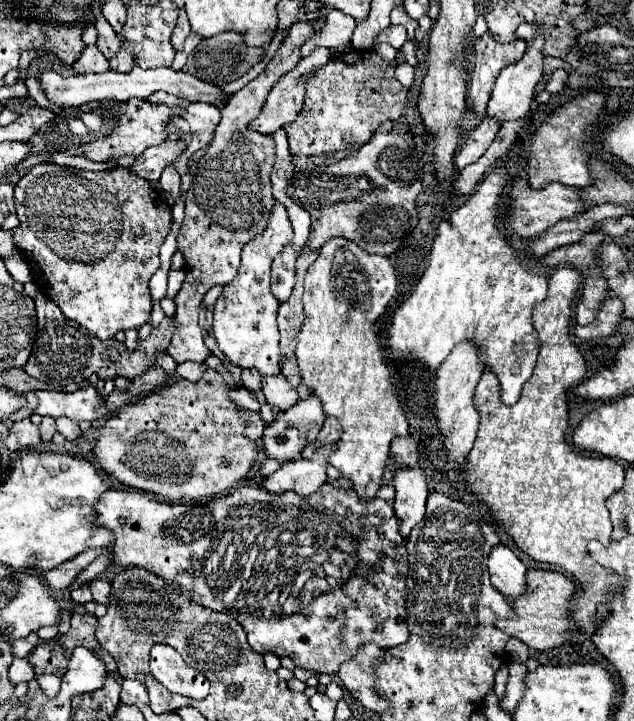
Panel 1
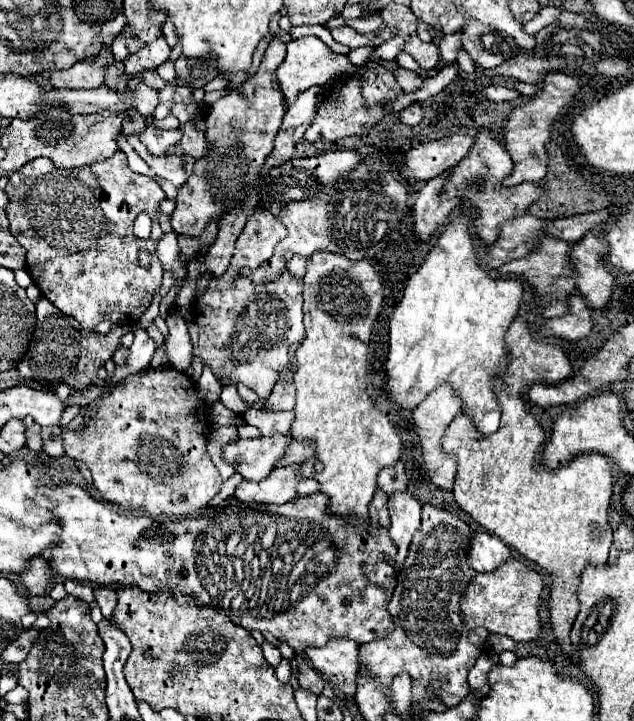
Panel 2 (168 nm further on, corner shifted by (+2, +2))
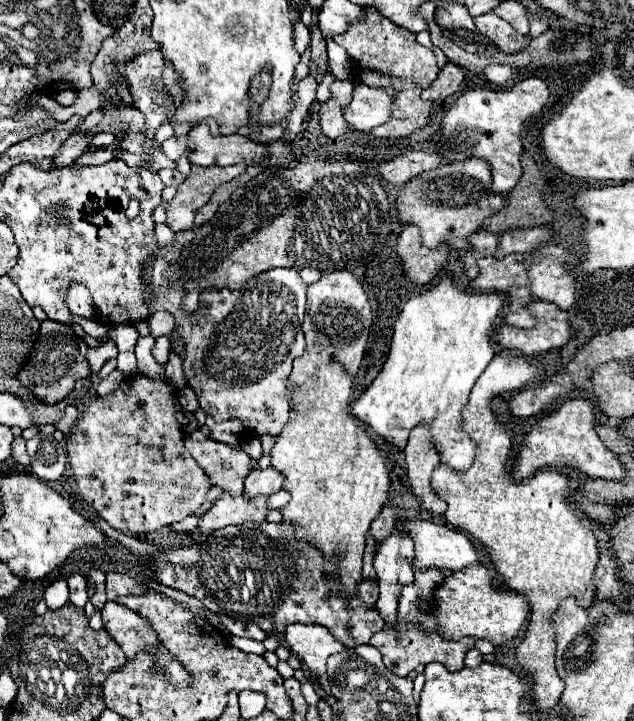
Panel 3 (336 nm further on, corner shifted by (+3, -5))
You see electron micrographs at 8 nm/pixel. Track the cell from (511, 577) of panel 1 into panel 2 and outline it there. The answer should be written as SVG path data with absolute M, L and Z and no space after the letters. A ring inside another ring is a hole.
M475 531L469 539L469 567L479 573L495 571L501 563L511 559L509 547L495 535Z

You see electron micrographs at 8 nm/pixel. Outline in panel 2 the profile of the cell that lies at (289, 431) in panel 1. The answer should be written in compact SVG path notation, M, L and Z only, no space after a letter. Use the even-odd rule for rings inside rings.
M273 435L259 439L237 439L223 447L221 457L245 479L261 481L265 479L279 457L283 457L287 445L291 443L289 435Z

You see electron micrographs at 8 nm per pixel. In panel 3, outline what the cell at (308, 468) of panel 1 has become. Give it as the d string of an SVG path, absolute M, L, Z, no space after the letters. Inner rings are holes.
M224 492L202 516L198 532L210 534L230 524L238 526L244 522L264 522L266 516L268 516L268 496L246 498L244 494L230 496L228 492Z

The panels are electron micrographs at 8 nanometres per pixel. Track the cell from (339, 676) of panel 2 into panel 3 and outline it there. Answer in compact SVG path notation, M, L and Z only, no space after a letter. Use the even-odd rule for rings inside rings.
M290 624L284 632L286 644L290 650L302 658L302 662L308 666L310 674L320 678L326 674L326 662L332 654L340 652L344 646L326 630L324 626L316 624Z

